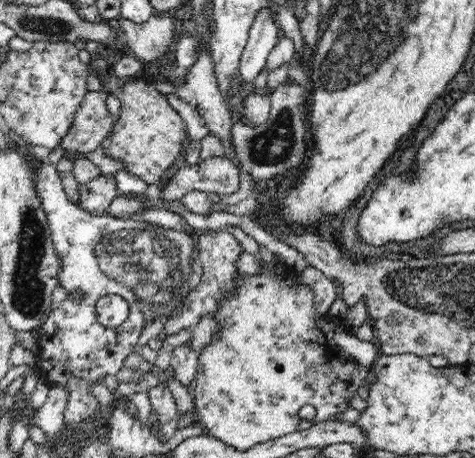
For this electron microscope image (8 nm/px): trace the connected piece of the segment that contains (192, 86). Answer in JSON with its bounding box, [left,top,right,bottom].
[152,54,237,164]

